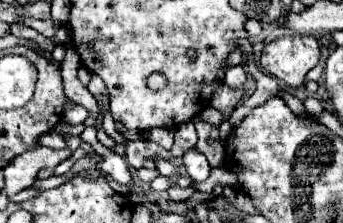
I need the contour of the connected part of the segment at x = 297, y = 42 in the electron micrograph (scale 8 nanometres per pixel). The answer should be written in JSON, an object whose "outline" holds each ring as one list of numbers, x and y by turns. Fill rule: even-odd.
{"outline":[[313,35,277,37,263,47,261,67,289,87,299,87,309,69,317,65,319,53,319,39]]}

